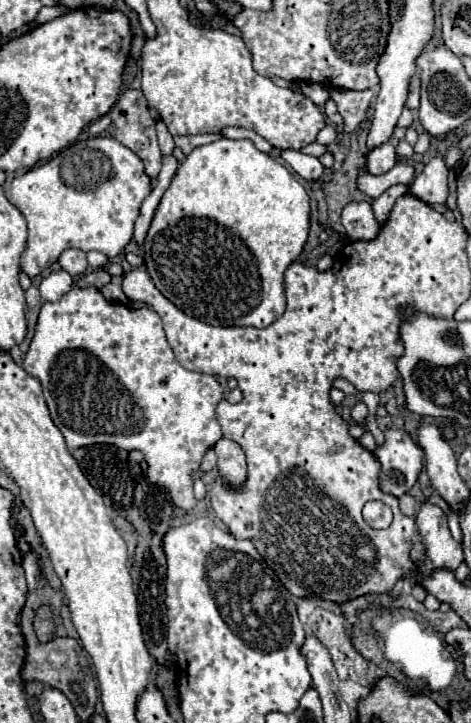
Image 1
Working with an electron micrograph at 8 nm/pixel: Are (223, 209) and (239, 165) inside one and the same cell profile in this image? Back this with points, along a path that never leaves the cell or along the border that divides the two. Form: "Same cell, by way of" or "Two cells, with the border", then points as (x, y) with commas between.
Same cell, by way of (239, 188)

